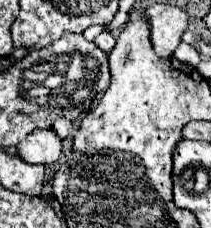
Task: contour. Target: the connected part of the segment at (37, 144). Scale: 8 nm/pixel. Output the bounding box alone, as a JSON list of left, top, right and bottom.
[17,130,63,164]

